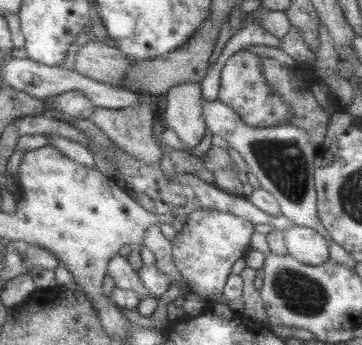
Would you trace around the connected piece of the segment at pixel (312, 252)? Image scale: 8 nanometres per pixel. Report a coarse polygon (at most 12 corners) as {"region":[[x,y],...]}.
{"region":[[281,227],[287,253],[311,266],[328,257],[328,242],[309,227]]}

